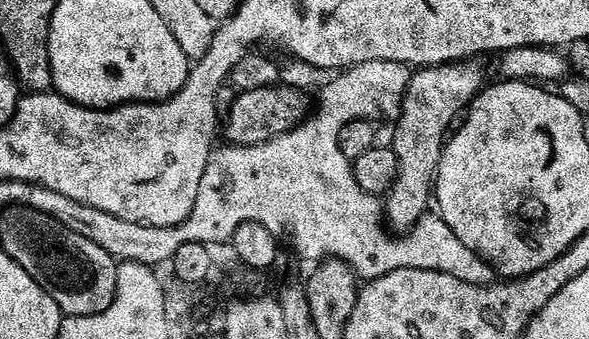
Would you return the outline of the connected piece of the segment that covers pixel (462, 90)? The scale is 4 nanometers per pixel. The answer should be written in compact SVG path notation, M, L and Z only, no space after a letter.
M478 63L440 64L416 71L410 77L407 94L398 113L399 129L393 141L399 158L399 178L385 200L385 220L396 233L406 234L416 228L419 221L428 215L430 208L427 207L430 204L432 207L433 189L439 175L439 164L443 161L443 150L452 131L451 123L455 119L458 121L465 110L470 109L471 101L485 87L483 72L475 64Z

